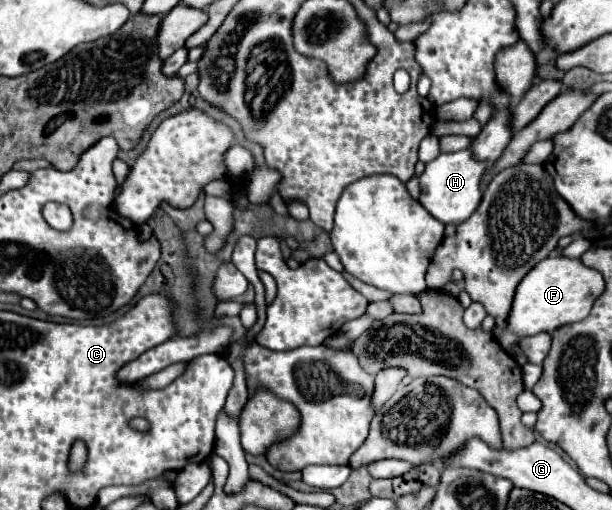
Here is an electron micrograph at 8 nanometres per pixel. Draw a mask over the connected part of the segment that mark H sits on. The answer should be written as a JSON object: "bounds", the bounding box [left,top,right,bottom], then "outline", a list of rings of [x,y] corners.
{"bounds":[419,151,487,225],"outline":[[[457,151],[457,153],[441,153],[437,159],[429,161],[425,165],[425,171],[419,177],[419,185],[421,185],[421,195],[419,201],[421,205],[441,223],[449,225],[459,225],[465,219],[469,219],[473,215],[473,211],[477,209],[479,201],[481,201],[481,191],[479,191],[479,183],[481,177],[487,169],[487,163],[479,163],[471,157],[471,151]]]}

